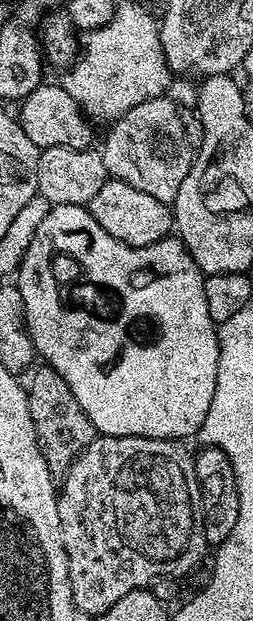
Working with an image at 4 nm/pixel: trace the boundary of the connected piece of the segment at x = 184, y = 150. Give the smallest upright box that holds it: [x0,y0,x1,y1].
[100,96,195,204]

